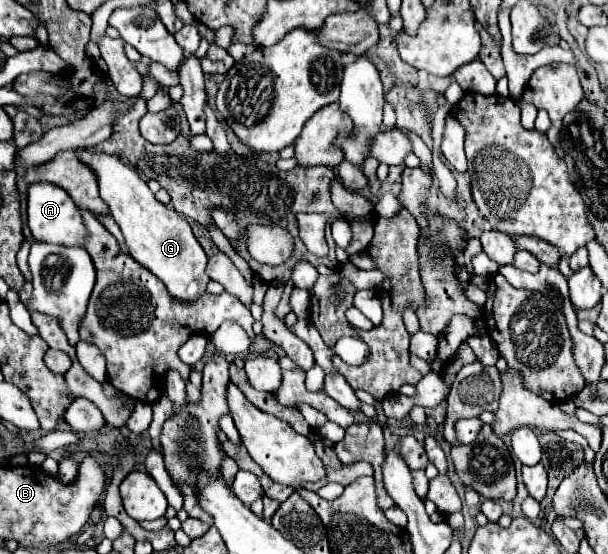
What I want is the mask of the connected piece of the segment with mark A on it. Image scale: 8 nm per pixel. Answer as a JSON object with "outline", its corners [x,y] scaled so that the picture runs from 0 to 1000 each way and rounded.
{"outline":[[[66,327],[53,330],[46,338],[46,410],[63,435],[76,439],[99,439],[99,442],[135,442],[138,431],[138,403],[132,392],[132,377],[122,370],[122,363],[99,341],[95,334]]]}

